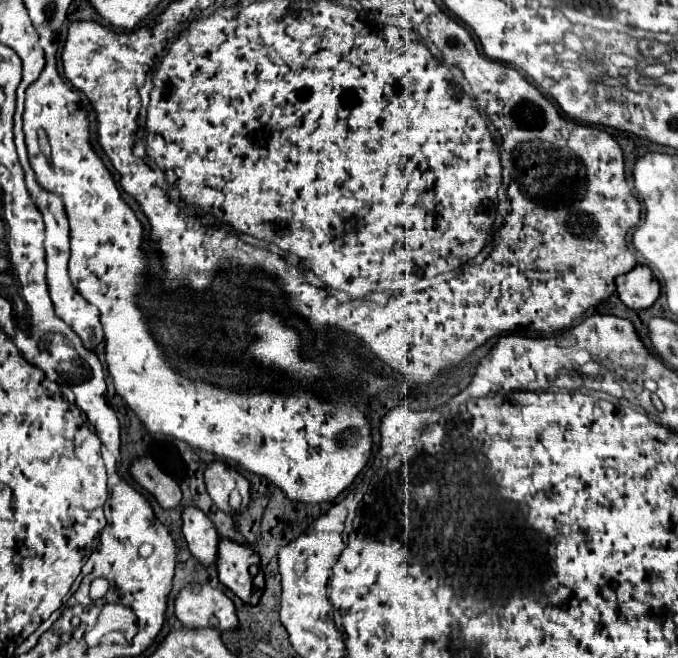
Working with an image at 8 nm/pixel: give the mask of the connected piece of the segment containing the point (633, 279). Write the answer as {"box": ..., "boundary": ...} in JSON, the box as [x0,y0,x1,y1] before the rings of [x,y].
{"box":[616,267,660,309],"boundary":[[[634,267],[630,273],[616,277],[616,293],[630,309],[648,309],[660,297],[660,283],[648,267]]]}

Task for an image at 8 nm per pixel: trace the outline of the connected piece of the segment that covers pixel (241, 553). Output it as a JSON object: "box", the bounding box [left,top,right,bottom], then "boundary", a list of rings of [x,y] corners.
{"box":[216,541,264,601],"boundary":[[[220,541],[216,567],[220,583],[234,591],[234,595],[242,601],[250,601],[252,587],[264,581],[260,557],[248,545],[232,545],[232,541]]]}

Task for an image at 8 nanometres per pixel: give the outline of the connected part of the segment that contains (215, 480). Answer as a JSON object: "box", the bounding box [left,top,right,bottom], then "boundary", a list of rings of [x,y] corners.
{"box":[204,461,250,517],"boundary":[[[216,461],[216,463],[212,463],[206,469],[204,477],[206,477],[206,489],[208,489],[214,505],[220,511],[224,511],[224,513],[228,513],[232,517],[238,515],[238,511],[232,511],[230,505],[228,505],[228,497],[230,497],[230,493],[234,489],[238,489],[240,495],[242,495],[240,513],[248,507],[248,503],[250,503],[250,485],[248,485],[248,481],[232,465]]]}

